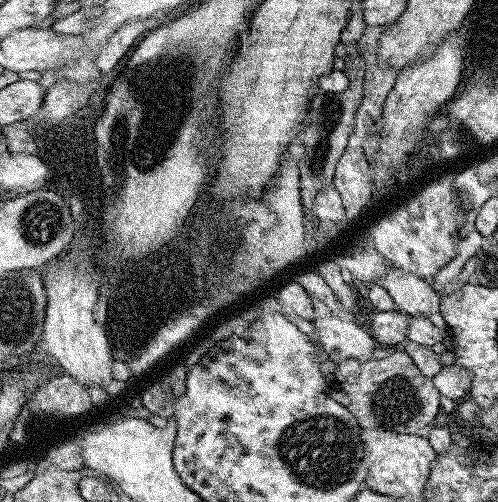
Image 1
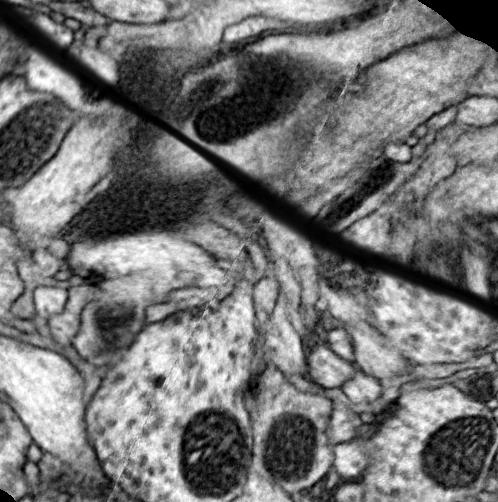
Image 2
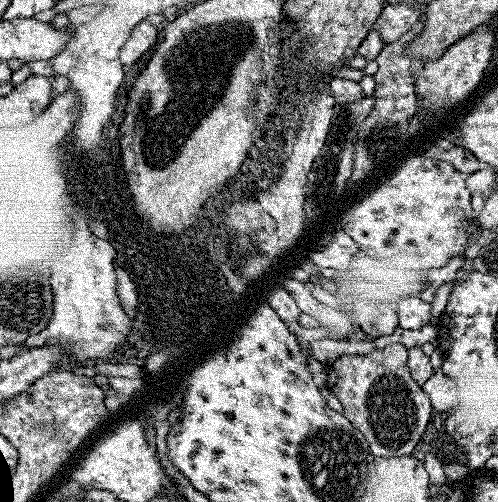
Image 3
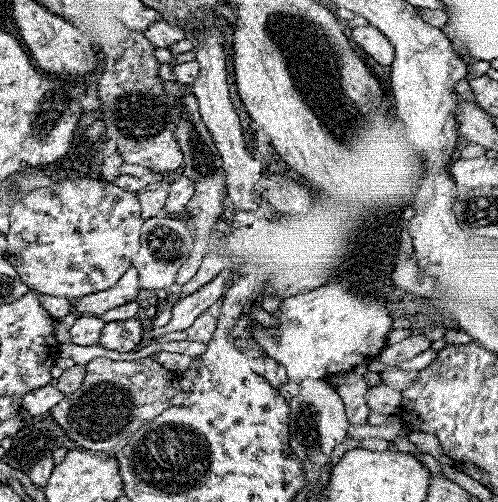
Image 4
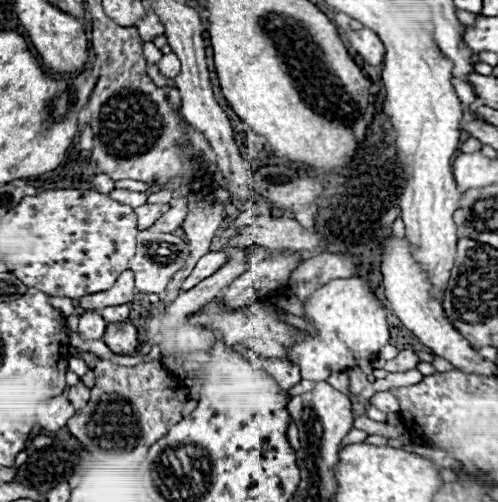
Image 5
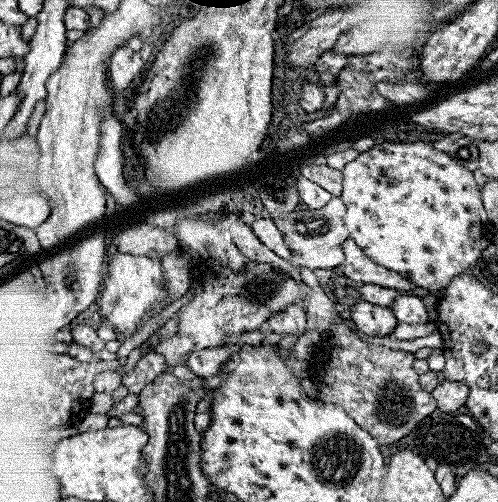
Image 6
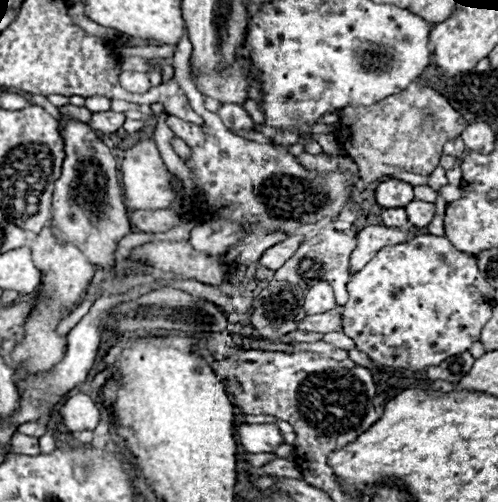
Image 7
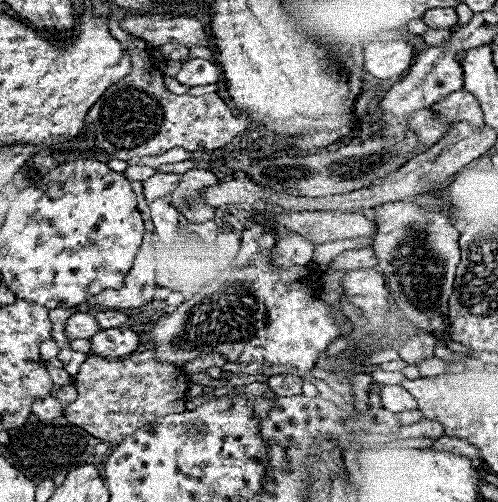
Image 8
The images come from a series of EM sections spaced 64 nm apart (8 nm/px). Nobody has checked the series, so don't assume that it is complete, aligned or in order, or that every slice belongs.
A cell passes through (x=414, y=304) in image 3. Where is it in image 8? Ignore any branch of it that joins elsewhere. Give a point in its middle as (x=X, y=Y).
(x=80, y=325)

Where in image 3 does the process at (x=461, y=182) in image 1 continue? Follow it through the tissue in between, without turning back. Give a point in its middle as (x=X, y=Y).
(x=484, y=182)

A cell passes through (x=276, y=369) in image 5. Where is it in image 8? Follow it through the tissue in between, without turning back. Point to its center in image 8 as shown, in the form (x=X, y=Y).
(x=287, y=386)

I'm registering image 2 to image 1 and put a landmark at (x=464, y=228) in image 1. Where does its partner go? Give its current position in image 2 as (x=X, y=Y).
(x=483, y=349)

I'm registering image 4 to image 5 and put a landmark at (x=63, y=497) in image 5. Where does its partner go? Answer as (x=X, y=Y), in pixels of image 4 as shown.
(x=44, y=479)

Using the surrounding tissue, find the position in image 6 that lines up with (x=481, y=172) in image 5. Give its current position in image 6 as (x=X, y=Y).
(x=18, y=207)

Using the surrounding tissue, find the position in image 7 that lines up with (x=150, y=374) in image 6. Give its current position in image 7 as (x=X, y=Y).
(x=182, y=96)

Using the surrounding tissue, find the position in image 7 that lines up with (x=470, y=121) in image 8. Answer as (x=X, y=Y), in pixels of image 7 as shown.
(x=17, y=338)

